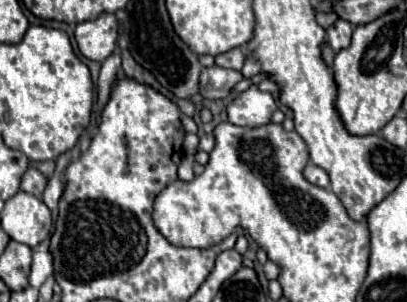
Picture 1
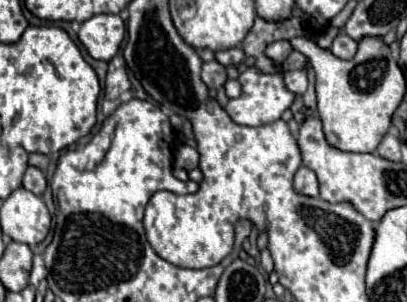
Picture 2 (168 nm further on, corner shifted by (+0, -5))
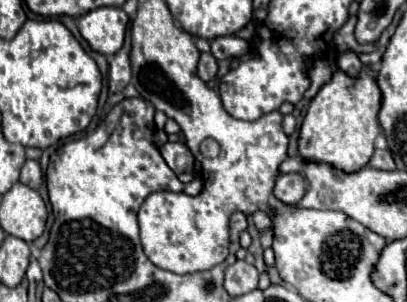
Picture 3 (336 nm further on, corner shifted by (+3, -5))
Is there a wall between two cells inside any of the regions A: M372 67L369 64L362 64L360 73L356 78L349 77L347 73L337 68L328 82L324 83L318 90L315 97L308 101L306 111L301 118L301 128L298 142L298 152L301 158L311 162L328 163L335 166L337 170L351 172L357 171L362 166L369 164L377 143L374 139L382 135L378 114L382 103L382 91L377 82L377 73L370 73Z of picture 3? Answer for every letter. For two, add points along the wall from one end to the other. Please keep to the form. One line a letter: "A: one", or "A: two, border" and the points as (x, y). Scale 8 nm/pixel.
A: one

